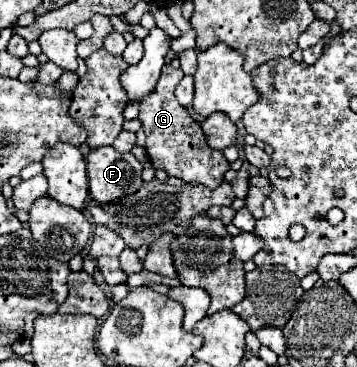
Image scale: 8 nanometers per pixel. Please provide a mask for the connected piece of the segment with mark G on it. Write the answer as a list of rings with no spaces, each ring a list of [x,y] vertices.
[[[166,64],[162,68],[162,76],[158,80],[156,92],[146,96],[146,100],[142,100],[140,104],[138,120],[142,122],[142,130],[146,132],[146,152],[150,156],[152,166],[164,168],[168,176],[174,176],[192,184],[202,184],[214,190],[224,180],[224,172],[230,168],[230,164],[222,152],[212,150],[206,144],[206,136],[202,136],[200,124],[194,122],[188,110],[176,100],[174,88],[182,80],[182,76],[184,72],[180,68],[172,68],[170,64]]]

